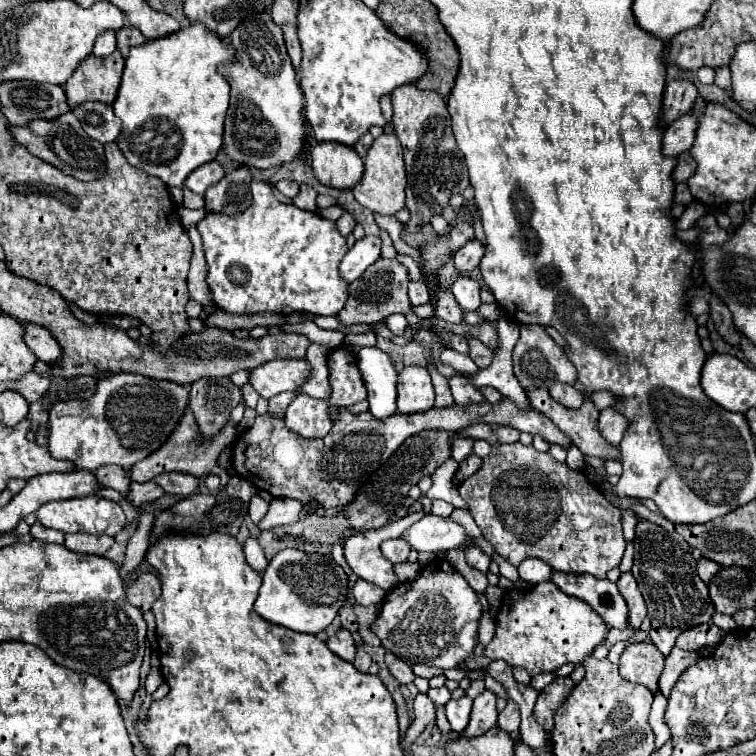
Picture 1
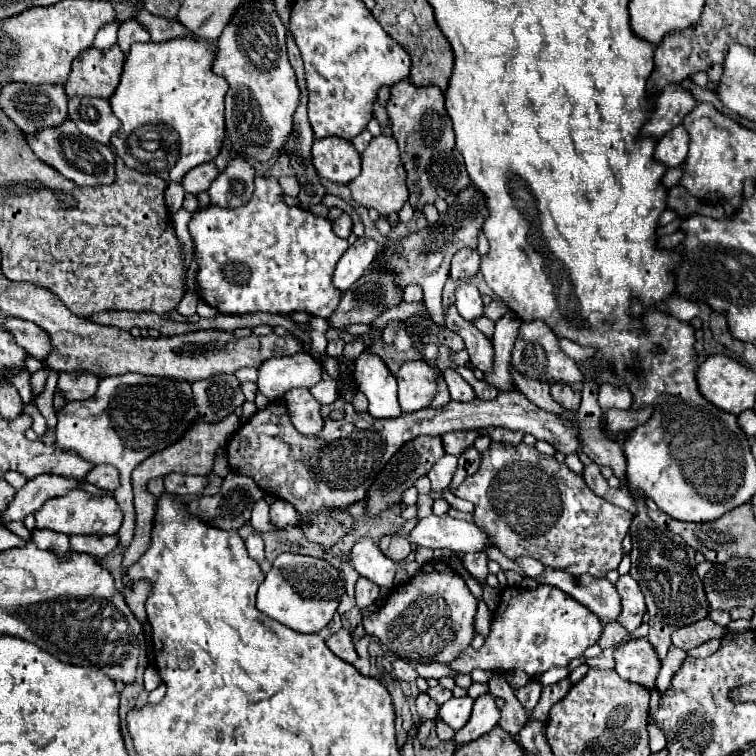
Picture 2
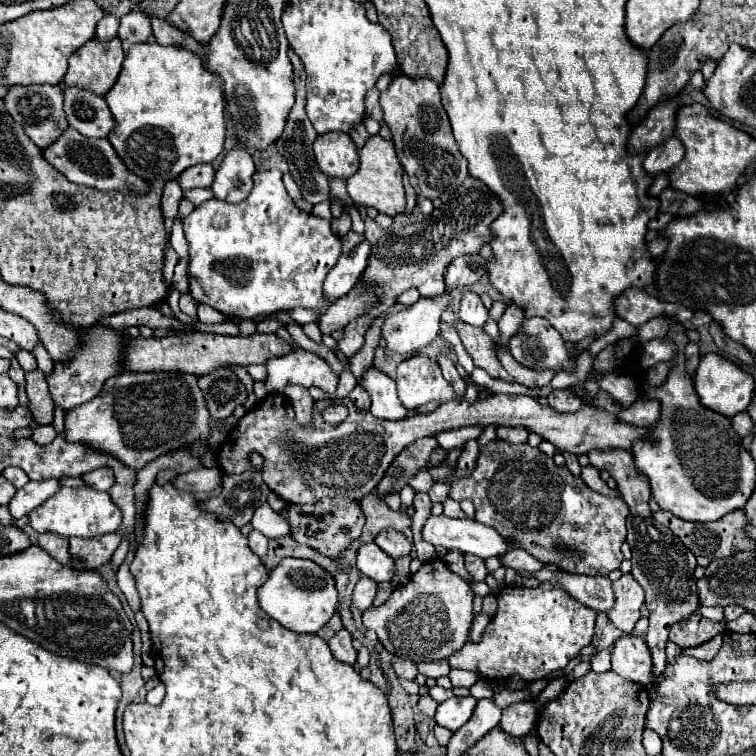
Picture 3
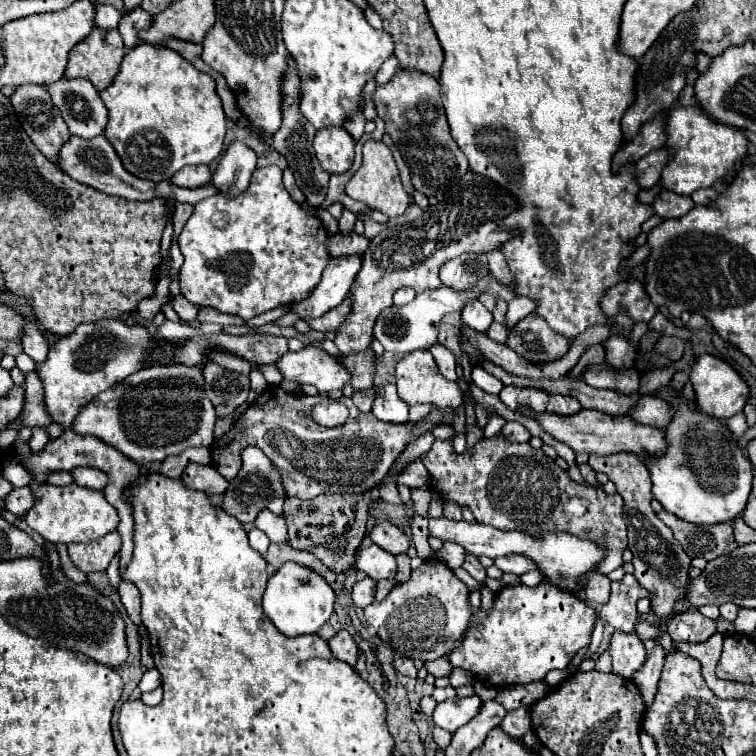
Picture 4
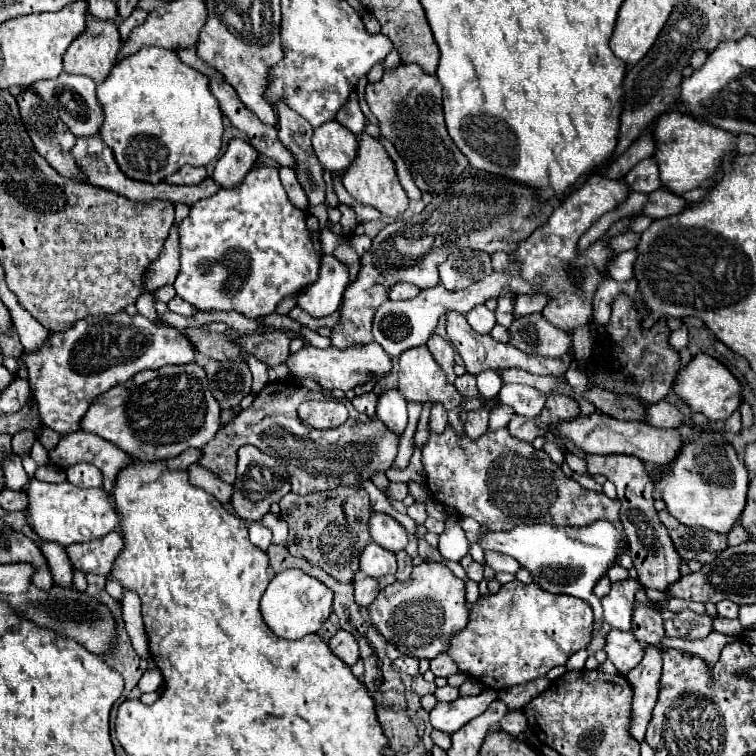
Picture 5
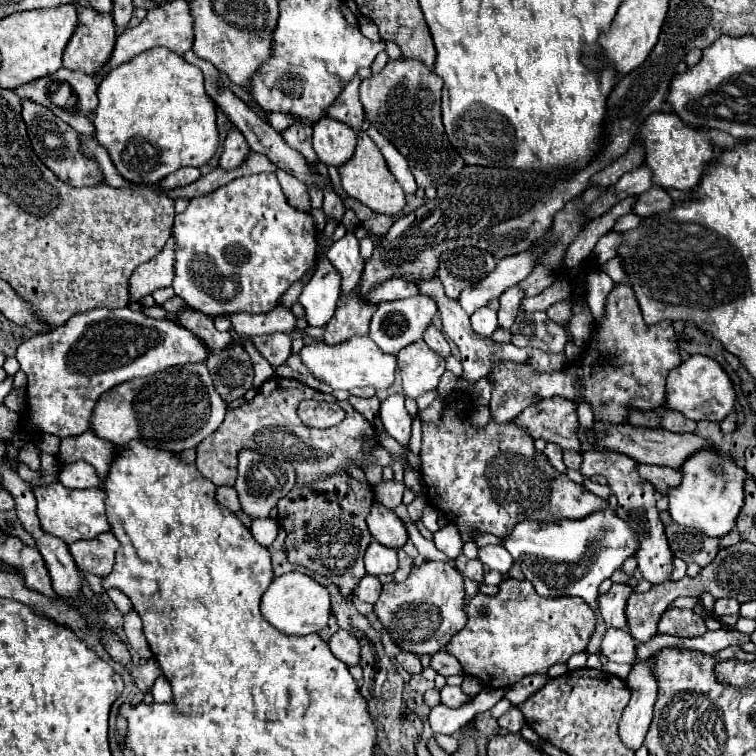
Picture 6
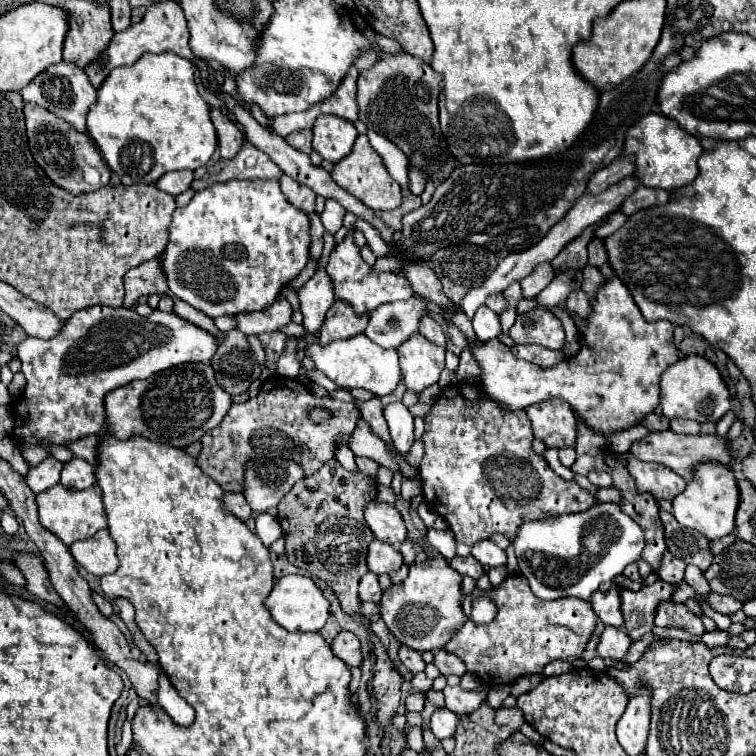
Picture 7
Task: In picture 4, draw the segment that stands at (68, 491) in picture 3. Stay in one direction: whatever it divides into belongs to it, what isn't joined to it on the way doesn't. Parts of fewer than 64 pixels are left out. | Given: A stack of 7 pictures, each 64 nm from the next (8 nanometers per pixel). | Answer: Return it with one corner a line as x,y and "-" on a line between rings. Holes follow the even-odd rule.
33,475
29,485
36,497
34,508
26,512
26,524
38,532
46,542
70,544
70,542
92,542
116,530
120,518
116,508
104,498
102,490
90,490
76,484
55,486
48,482
38,483

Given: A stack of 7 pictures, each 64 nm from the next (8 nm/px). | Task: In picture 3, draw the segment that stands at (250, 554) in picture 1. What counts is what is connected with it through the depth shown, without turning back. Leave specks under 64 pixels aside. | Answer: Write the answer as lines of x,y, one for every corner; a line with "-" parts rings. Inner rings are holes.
252,530
252,532
248,534
248,542
250,542
250,550
252,550
254,554
258,554
260,558
264,558
264,556
266,556
268,538
266,538
264,534
260,534
258,530

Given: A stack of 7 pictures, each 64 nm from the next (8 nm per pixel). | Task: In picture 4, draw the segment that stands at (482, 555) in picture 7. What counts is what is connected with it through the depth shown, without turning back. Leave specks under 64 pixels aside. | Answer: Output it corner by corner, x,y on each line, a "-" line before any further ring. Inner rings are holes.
510,554
510,556
498,556
494,558
494,566
498,566
502,572
510,572
510,574
524,574
528,570
536,570
534,562
524,558
524,556
518,556
518,554

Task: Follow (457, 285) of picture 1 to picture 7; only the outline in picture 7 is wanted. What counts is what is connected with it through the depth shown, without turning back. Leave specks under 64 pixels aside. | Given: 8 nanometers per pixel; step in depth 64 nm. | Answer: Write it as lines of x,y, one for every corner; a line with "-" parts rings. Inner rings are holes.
482,306
478,308
478,312
474,314
474,320
472,320
472,328
476,332
476,338
482,340
482,342
488,342
488,340
494,340
502,334
502,326
500,326
500,318
496,312
492,312
490,308

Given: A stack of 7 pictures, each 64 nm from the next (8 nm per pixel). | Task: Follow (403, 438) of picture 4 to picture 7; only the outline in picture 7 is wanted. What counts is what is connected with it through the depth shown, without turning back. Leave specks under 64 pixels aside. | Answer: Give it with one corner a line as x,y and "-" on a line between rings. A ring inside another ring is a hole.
274,376
262,382
260,394
244,404
232,404
218,428
212,428
202,436
202,452
198,466
204,474
214,478
226,492
242,492
242,464
254,456
282,456
298,462
306,476
312,476
326,460
334,458
334,446
338,440
348,442
360,412
350,402
320,400
310,394
306,384
-
312,408
326,408
332,416
326,422
312,422
308,412

